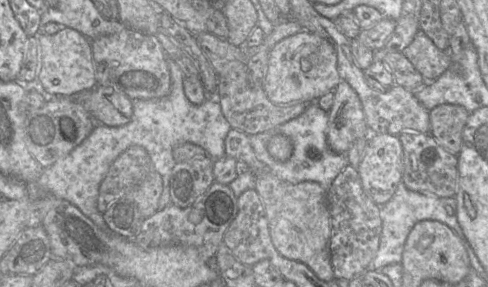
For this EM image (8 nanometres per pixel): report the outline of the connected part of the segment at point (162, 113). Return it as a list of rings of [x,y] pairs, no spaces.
[[[168,58],[171,77],[169,93],[162,98],[133,101],[131,120],[121,126],[110,127],[96,123],[91,133],[70,153],[50,167],[44,168],[37,179],[37,185],[50,196],[66,200],[76,206],[100,229],[108,231],[106,223],[97,208],[99,186],[113,161],[129,147],[138,145],[149,154],[153,170],[163,179],[163,191],[158,209],[171,204],[169,176],[176,164],[173,149],[182,143],[193,143],[202,147],[213,160],[225,156],[225,138],[232,129],[222,113],[215,97],[208,97],[202,104],[192,104],[184,93],[185,76],[175,61]]]

